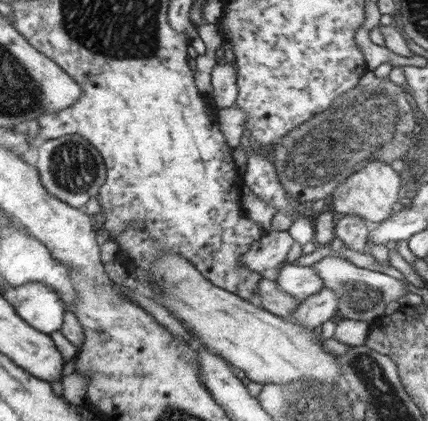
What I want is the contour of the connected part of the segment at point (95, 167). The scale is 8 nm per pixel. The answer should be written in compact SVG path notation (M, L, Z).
M80 134L63 135L56 139L40 141L36 168L44 186L52 196L72 207L84 208L91 197L98 196L106 179L107 168L101 153Z

